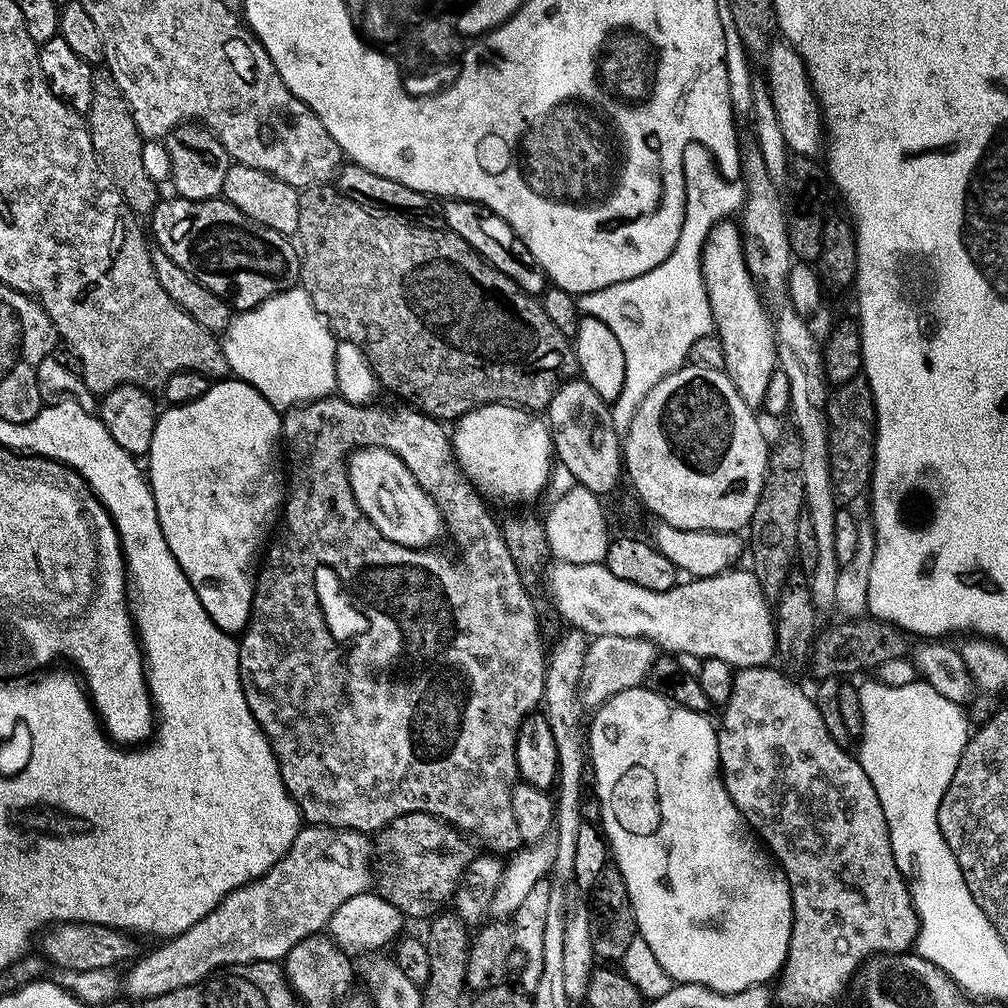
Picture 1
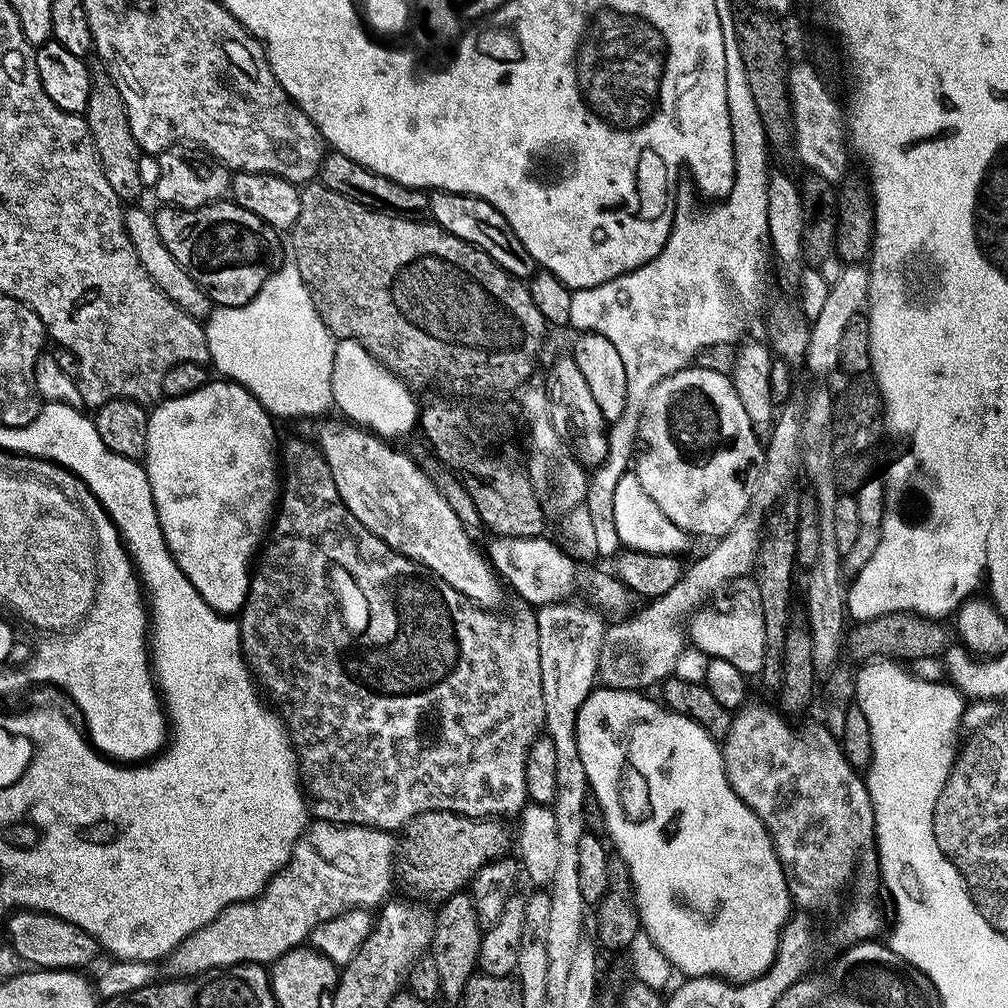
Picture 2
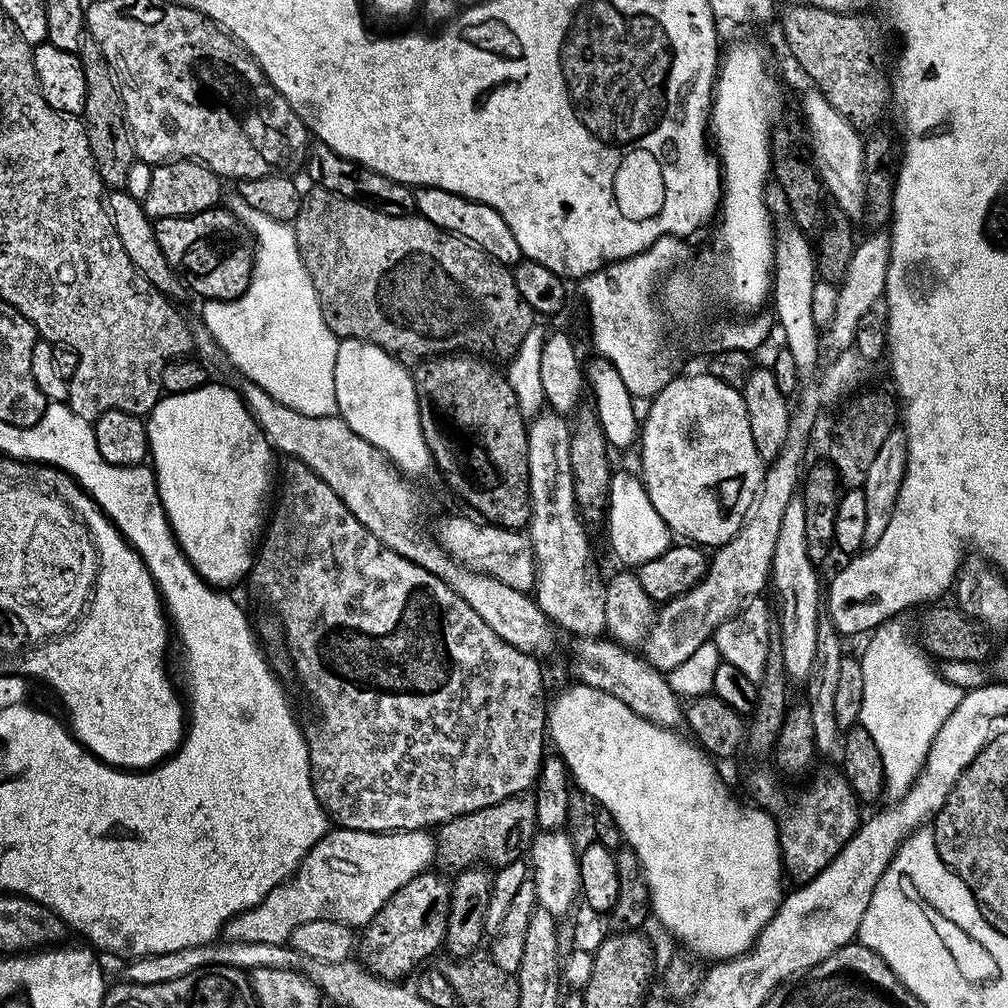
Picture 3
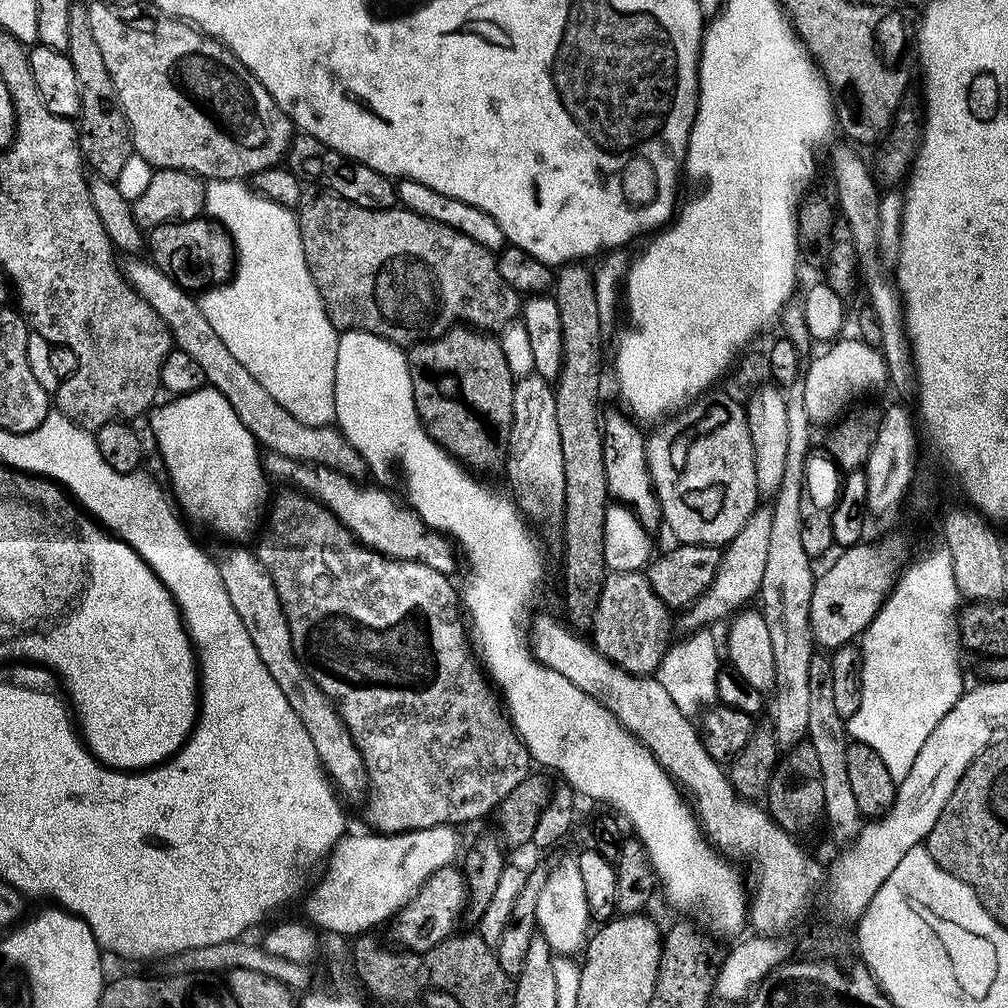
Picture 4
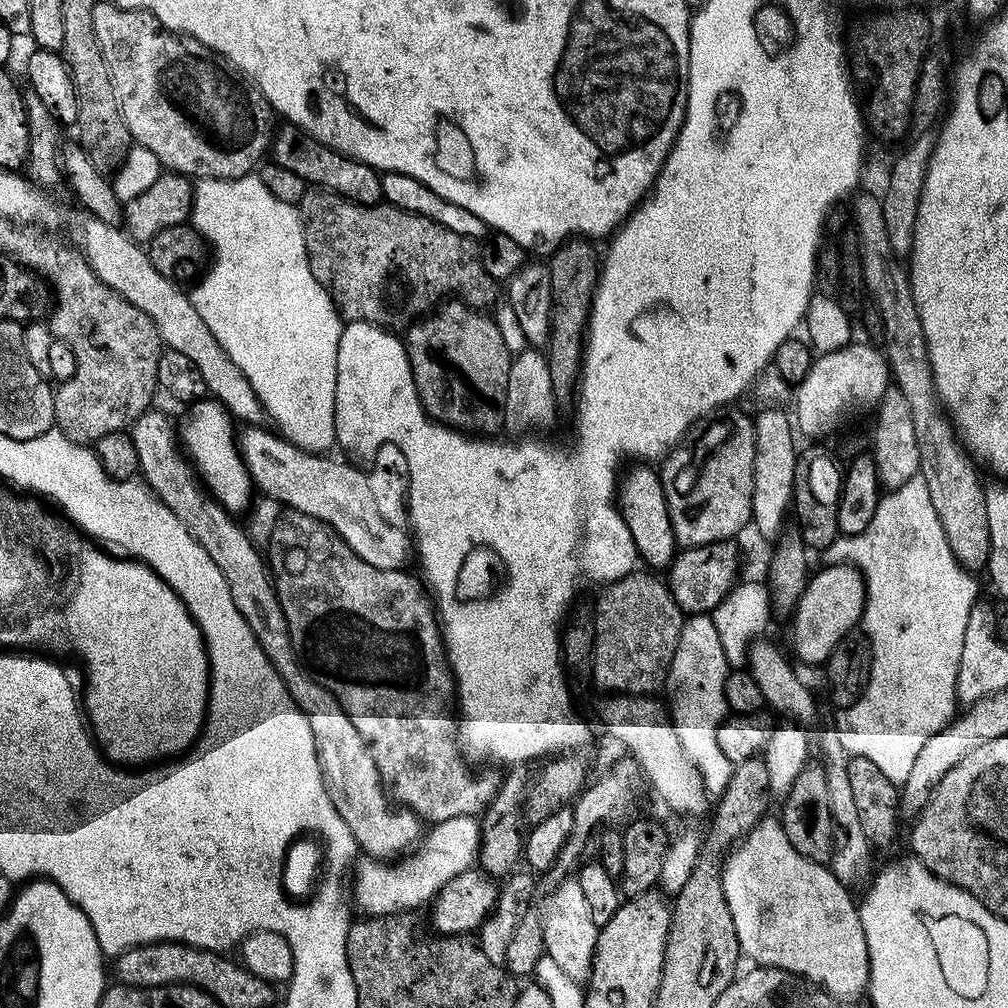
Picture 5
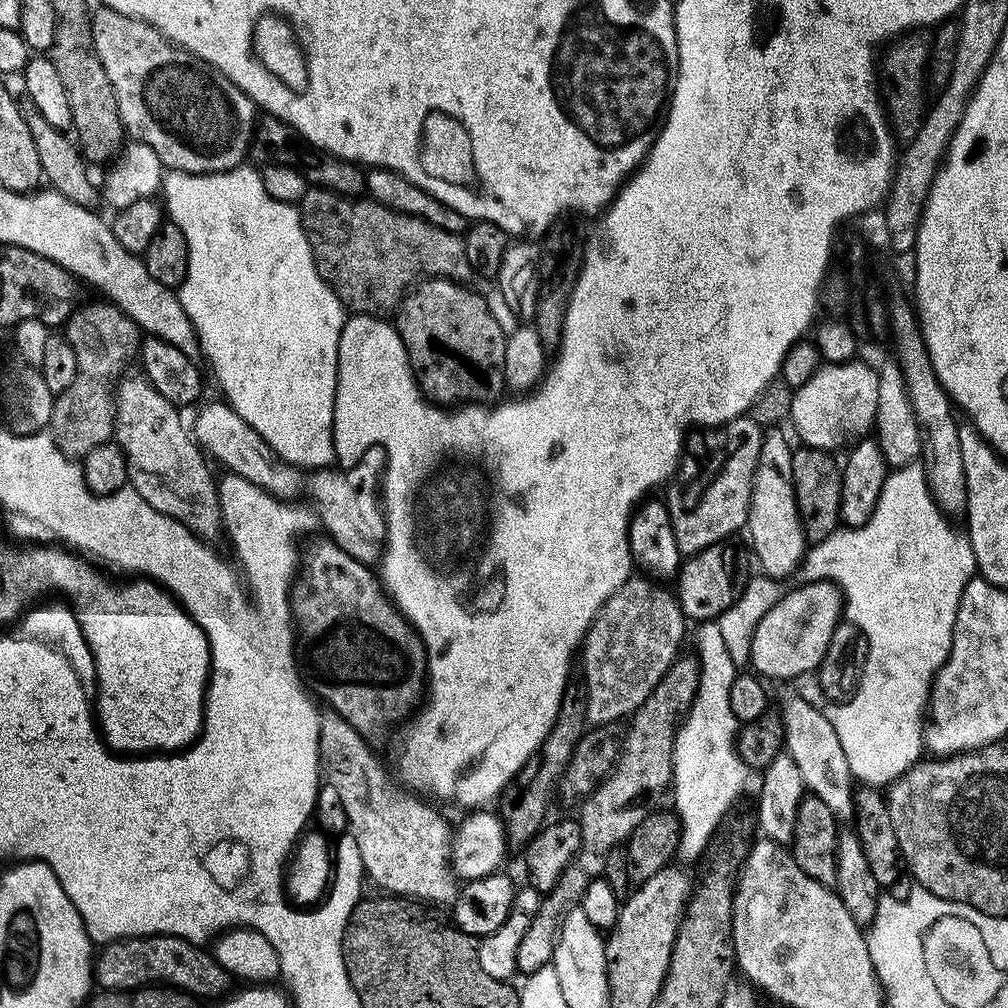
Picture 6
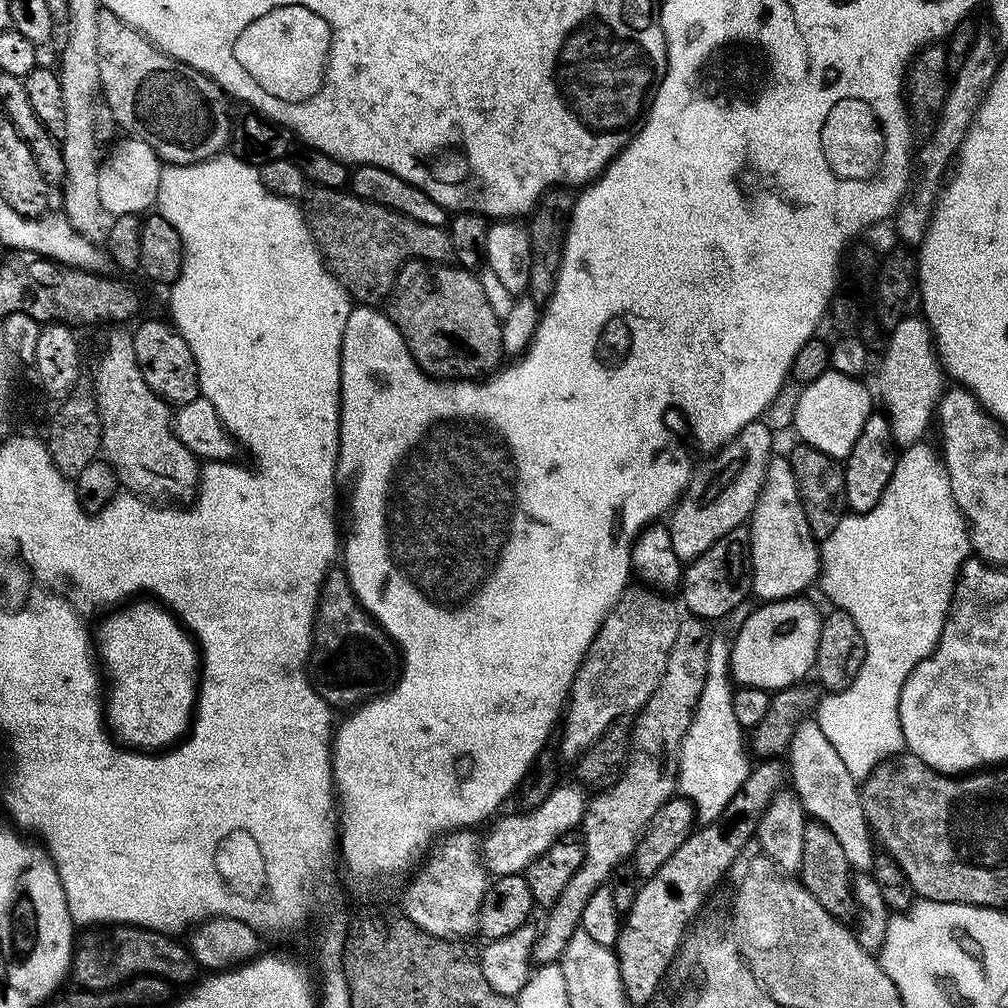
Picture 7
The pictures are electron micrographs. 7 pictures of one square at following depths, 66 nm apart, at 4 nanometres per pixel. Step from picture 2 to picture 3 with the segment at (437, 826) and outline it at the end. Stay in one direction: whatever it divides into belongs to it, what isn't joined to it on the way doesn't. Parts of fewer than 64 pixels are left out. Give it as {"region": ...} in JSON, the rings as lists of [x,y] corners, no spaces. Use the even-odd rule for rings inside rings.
{"region":[[[531,795],[511,796],[494,806],[474,810],[468,816],[455,816],[439,825],[435,833],[435,859],[451,870],[473,866],[503,866],[527,849],[538,831],[536,801]]]}

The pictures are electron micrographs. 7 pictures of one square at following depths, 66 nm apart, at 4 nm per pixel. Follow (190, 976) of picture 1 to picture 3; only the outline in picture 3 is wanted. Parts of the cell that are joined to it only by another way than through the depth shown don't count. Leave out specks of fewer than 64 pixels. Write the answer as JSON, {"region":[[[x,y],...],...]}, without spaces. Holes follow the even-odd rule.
{"region":[[[337,827],[326,832],[301,860],[291,880],[275,887],[257,907],[236,915],[224,926],[223,937],[229,941],[250,943],[285,943],[294,929],[310,921],[334,921],[351,928],[364,928],[388,899],[402,885],[425,871],[435,861],[435,837],[425,829],[414,831],[372,832]]]}

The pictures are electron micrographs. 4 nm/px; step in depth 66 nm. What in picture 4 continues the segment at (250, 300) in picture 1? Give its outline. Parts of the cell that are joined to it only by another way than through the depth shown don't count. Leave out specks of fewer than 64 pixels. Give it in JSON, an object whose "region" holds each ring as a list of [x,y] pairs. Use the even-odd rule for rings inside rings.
{"region":[[[211,218],[160,224],[147,233],[146,252],[156,267],[189,290],[207,290],[231,280],[236,266],[236,247],[232,244],[232,237],[223,224],[217,224]]]}

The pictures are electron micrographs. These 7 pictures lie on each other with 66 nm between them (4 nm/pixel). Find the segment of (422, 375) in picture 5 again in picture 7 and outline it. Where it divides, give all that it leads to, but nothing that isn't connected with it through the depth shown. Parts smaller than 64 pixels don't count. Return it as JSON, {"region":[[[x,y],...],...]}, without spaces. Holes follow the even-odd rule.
{"region":[[[409,260],[388,293],[386,315],[423,372],[449,382],[472,382],[495,373],[501,367],[500,359],[505,359],[502,320],[490,307],[479,275],[461,266],[448,266]]]}

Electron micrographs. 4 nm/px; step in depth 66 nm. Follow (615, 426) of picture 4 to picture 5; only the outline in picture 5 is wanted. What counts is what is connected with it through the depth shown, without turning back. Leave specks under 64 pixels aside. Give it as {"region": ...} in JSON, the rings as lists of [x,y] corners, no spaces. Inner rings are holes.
{"region":[[[637,464],[625,477],[621,477],[617,489],[617,511],[630,530],[635,544],[637,557],[654,567],[665,569],[672,563],[678,545],[670,522],[668,503],[666,502],[663,479],[648,464]]]}

